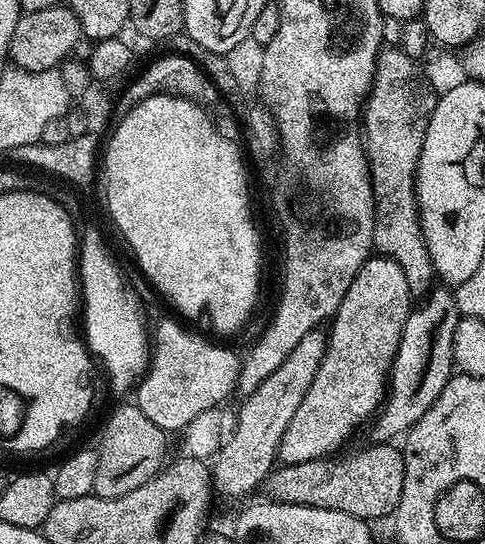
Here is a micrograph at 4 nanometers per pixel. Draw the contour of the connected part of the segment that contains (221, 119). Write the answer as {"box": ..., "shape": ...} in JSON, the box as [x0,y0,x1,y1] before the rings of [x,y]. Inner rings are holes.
{"box":[116,54,240,141],"shape":[[[162,54],[159,60],[154,60],[122,93],[116,96],[116,108],[119,113],[132,111],[140,102],[153,96],[175,96],[181,100],[192,102],[198,108],[203,108],[206,115],[216,126],[220,138],[237,141],[240,136],[240,120],[234,117],[231,101],[222,95],[222,91],[212,82],[212,78],[192,58],[177,54]]]}

